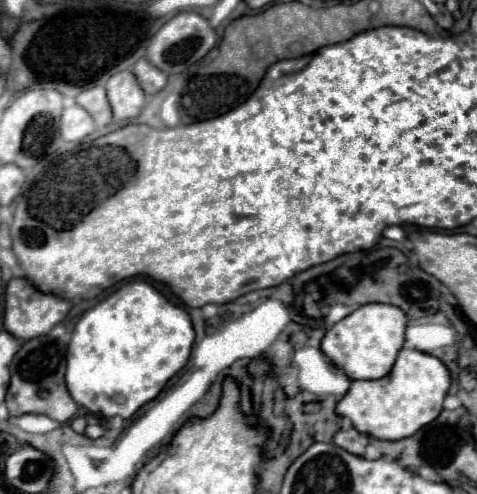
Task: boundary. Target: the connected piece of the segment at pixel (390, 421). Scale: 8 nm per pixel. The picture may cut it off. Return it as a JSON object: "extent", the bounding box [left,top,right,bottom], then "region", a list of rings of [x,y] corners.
{"extent":[336,349,450,441],"region":[[[402,349],[386,377],[378,381],[352,381],[350,391],[336,405],[336,413],[348,417],[360,433],[382,441],[398,441],[414,435],[414,431],[440,415],[448,387],[450,373],[440,359],[416,349]]]}

